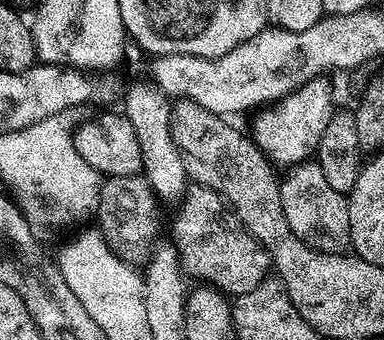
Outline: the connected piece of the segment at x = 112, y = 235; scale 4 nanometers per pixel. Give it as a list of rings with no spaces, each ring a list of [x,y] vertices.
[[[141,174],[112,175],[102,179],[96,227],[101,231],[102,240],[110,246],[112,253],[120,256],[125,263],[134,265],[137,264],[137,259],[142,261],[147,258],[148,244],[154,233],[154,203],[156,204],[154,191]]]

